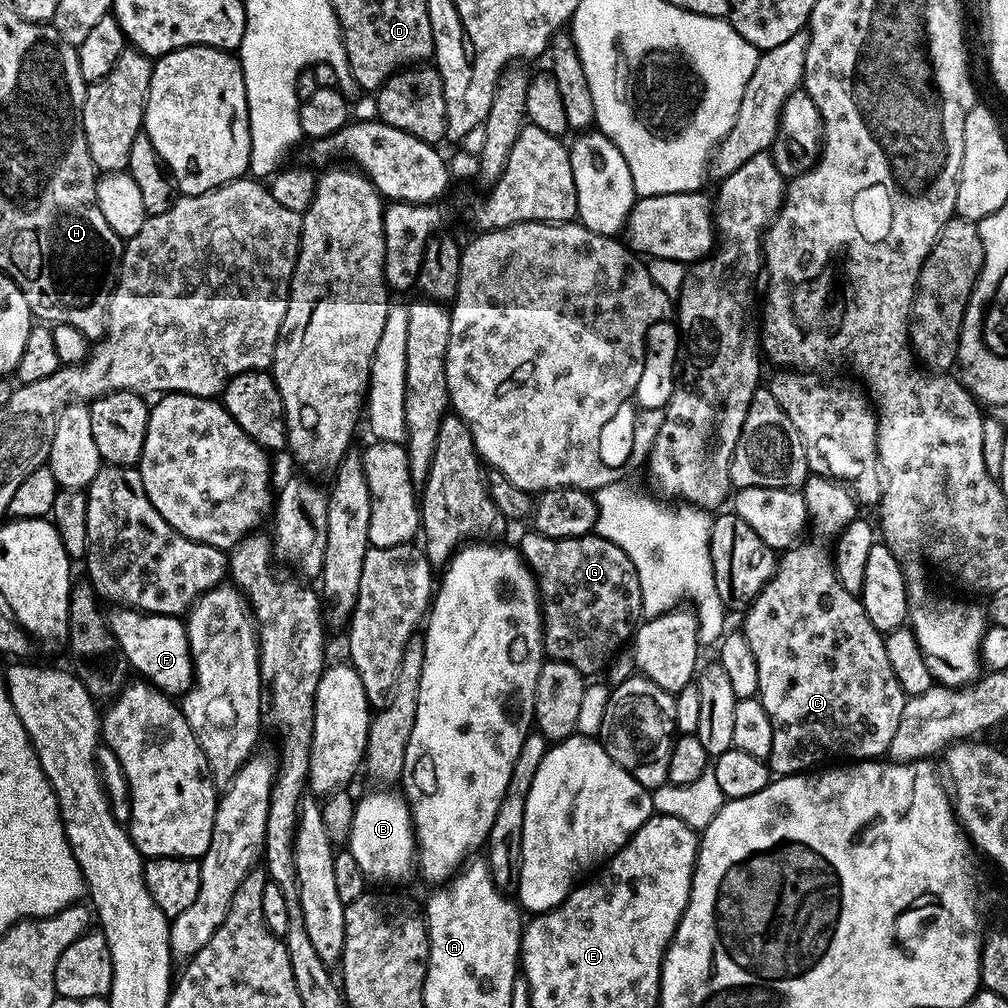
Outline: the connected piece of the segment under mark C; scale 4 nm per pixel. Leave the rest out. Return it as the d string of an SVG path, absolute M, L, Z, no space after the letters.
M800 544L787 549L779 557L776 573L766 582L766 586L756 595L756 601L743 613L744 625L742 631L746 642L750 642L750 650L754 650L754 662L758 662L758 686L760 691L758 699L760 705L766 710L770 718L770 726L774 730L774 742L770 746L770 754L766 761L769 769L777 777L794 776L807 773L815 764L823 765L825 762L844 762L847 756L853 756L853 761L875 760L887 753L894 738L894 732L898 727L898 720L901 717L902 708L906 699L902 686L898 686L898 678L894 678L894 670L890 670L890 661L886 658L886 646L884 636L866 618L866 610L862 606L857 593L846 590L840 581L840 575L836 572L834 556L820 544Z

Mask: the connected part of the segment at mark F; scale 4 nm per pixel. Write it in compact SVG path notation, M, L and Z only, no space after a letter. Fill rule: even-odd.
M117 607L108 616L114 638L137 677L173 698L183 697L194 683L192 651L185 621L179 616L159 616L153 612L137 612L134 608Z

